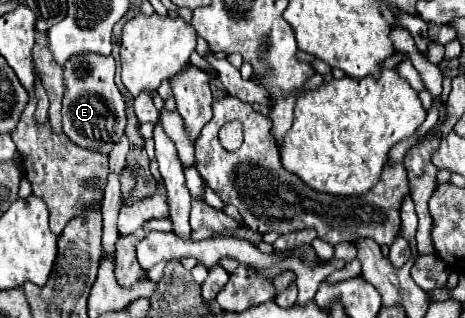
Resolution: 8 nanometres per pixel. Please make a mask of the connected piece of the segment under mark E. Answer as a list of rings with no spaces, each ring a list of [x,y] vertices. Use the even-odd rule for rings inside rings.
[[[76,54],[64,64],[64,100],[62,100],[62,130],[66,136],[88,150],[104,152],[108,154],[112,146],[118,142],[118,138],[124,132],[126,126],[126,112],[124,112],[124,100],[120,96],[120,90],[114,84],[114,58],[102,56],[102,54]]]

